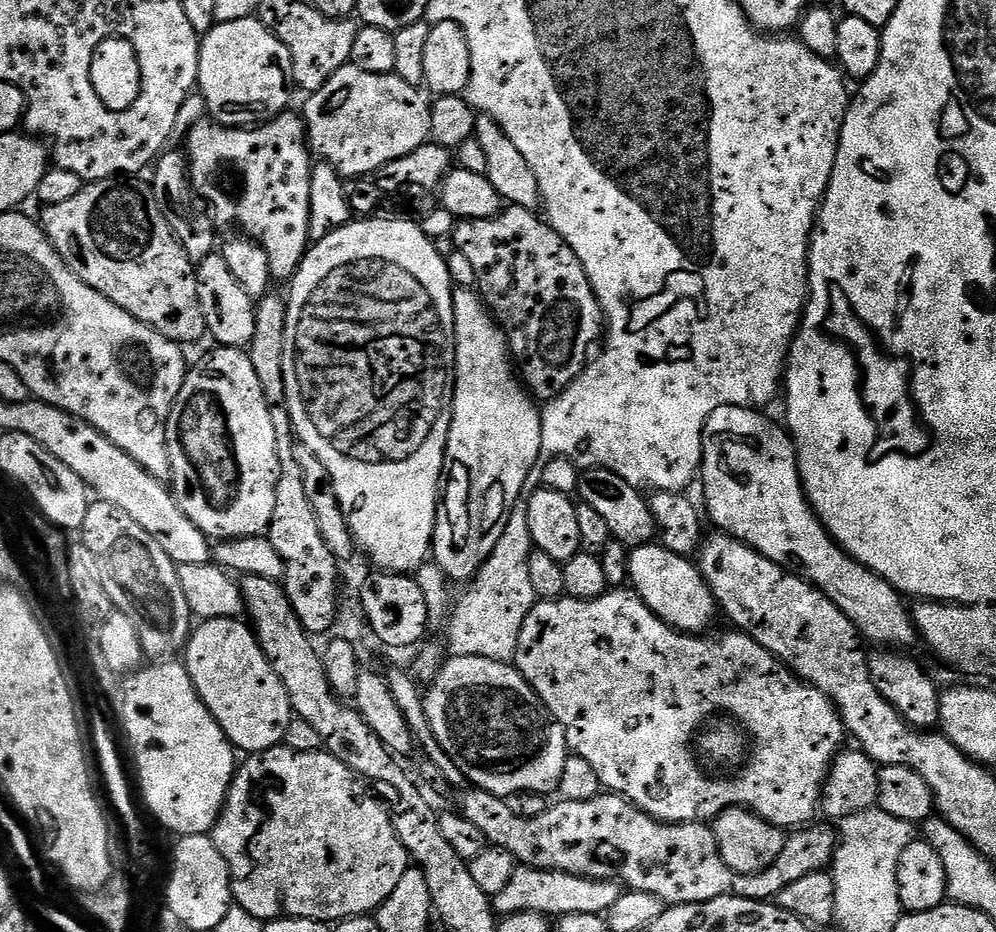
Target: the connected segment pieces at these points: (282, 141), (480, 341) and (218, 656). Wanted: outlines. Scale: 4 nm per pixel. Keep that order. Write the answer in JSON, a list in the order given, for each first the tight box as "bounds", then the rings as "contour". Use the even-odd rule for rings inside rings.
[{"bounds":[186,110,314,281],"contour":[[[292,110],[281,112],[267,124],[247,128],[227,128],[211,118],[203,119],[189,130],[186,147],[188,174],[195,195],[205,205],[209,204],[207,207],[214,213],[217,225],[237,224],[247,239],[256,241],[262,250],[266,250],[273,281],[291,281],[310,247],[310,178],[314,160],[310,155],[303,119],[297,113],[295,116]]]},{"bounds":[430,288,542,582],"contour":[[[456,288],[452,293],[452,301],[456,331],[456,393],[452,399],[446,479],[442,484],[442,499],[436,513],[430,556],[449,581],[471,582],[480,573],[480,567],[488,561],[490,554],[494,554],[494,546],[498,546],[508,525],[513,523],[512,511],[515,510],[520,495],[521,500],[525,495],[524,483],[527,482],[532,467],[534,472],[541,463],[542,422],[541,409],[534,403],[533,397],[526,394],[525,385],[514,371],[508,338],[504,335],[503,328],[496,323],[495,316],[480,299],[479,291]]]},{"bounds":[182,618,294,754],"contour":[[[214,618],[197,623],[188,638],[182,660],[196,692],[210,710],[210,714],[219,722],[220,729],[228,735],[228,741],[233,748],[244,754],[255,754],[275,748],[283,741],[286,726],[294,718],[292,703],[286,694],[286,686],[282,686],[278,674],[274,674],[270,662],[264,657],[264,651],[256,641],[255,631],[243,619]]]}]

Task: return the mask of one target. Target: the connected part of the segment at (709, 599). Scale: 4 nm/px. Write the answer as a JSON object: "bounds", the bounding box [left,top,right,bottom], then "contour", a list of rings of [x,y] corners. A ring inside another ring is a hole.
{"bounds":[628,542,718,634],"contour":[[[660,542],[644,544],[629,551],[628,578],[645,606],[671,628],[689,634],[704,634],[709,631],[707,628],[712,619],[718,616],[716,599],[699,567],[689,557],[672,553]]]}

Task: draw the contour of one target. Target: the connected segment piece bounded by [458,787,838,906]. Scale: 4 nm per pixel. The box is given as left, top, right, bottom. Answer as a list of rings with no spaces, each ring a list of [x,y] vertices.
[[[469,787],[458,805],[461,816],[470,818],[482,834],[486,834],[489,845],[506,850],[521,865],[529,868],[545,868],[551,872],[565,872],[581,876],[587,880],[610,880],[625,889],[650,894],[663,900],[665,905],[705,904],[719,896],[741,896],[747,900],[771,901],[790,882],[798,882],[798,878],[806,878],[811,872],[825,871],[831,865],[836,854],[838,836],[835,831],[823,828],[820,822],[793,831],[785,839],[782,852],[764,872],[743,876],[732,872],[725,866],[710,839],[710,828],[707,823],[693,822],[690,824],[665,824],[662,820],[646,815],[622,796],[601,794],[586,802],[570,802],[561,799],[560,804],[540,812],[537,816],[515,816],[507,799],[495,796],[481,788]]]

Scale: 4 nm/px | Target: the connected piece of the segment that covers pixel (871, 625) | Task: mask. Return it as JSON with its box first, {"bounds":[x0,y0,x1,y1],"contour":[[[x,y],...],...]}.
{"bounds":[702,406,918,650],"contour":[[[718,406],[718,410],[708,420],[708,425],[704,428],[704,451],[702,453],[702,484],[704,480],[704,504],[707,519],[716,523],[715,527],[719,531],[725,532],[726,535],[734,540],[741,540],[744,544],[755,550],[758,554],[762,554],[766,558],[770,558],[778,566],[788,569],[794,576],[800,576],[803,580],[807,580],[809,584],[814,584],[816,589],[822,594],[826,594],[826,598],[830,598],[830,602],[834,602],[834,606],[838,606],[838,610],[842,610],[842,614],[846,614],[846,618],[850,618],[850,622],[854,622],[854,626],[860,631],[861,637],[865,641],[873,640],[876,646],[885,646],[891,649],[908,650],[915,640],[918,640],[916,630],[916,622],[910,608],[904,605],[905,597],[896,591],[895,584],[886,582],[880,576],[879,572],[871,572],[870,569],[860,564],[849,556],[829,534],[823,522],[815,516],[811,504],[808,502],[808,493],[804,490],[804,481],[800,479],[800,467],[796,465],[796,445],[792,442],[792,437],[783,427],[780,428],[772,420],[764,417],[763,411],[754,408],[743,408],[742,406]]]}

